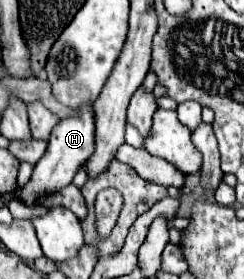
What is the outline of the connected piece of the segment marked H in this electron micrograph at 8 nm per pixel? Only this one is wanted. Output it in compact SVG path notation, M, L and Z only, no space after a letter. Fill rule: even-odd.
M85 103L73 109L73 115L61 119L51 131L45 155L37 161L31 181L21 189L21 201L27 205L35 205L37 195L41 195L41 191L57 191L65 187L65 183L71 183L77 173L77 167L85 163L93 151L95 151L95 111L93 103Z

